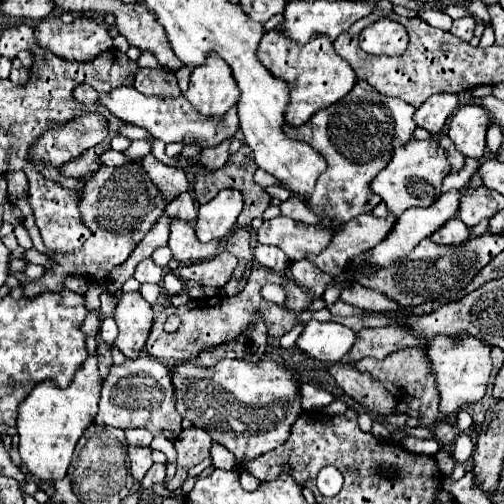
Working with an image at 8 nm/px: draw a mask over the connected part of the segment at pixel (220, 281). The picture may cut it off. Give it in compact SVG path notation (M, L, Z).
M228 251L216 255L214 259L208 261L198 261L186 267L178 269L178 275L182 277L182 281L194 279L202 285L210 285L210 287L224 287L228 283L228 279L232 277L232 271L236 267L238 259L234 259L234 255L230 255Z

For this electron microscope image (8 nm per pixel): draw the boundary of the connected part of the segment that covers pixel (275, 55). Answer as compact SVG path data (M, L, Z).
M276 29L266 31L258 45L258 59L266 69L270 69L272 75L284 79L290 85L290 107L286 109L286 123L294 127L304 125L316 111L340 101L356 85L356 73L344 59L340 59L330 39L324 35L314 35L308 43L300 45Z

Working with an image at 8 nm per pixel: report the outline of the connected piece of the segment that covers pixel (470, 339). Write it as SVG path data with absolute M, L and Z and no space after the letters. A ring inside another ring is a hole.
M458 333L456 337L436 335L426 347L426 357L432 369L430 373L436 379L436 389L440 393L440 411L444 415L452 415L462 405L480 401L484 397L486 383L492 371L492 361L490 361L490 347L482 343L482 339L466 333Z

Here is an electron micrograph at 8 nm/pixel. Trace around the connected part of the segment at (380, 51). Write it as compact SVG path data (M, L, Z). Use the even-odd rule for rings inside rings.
M378 19L362 31L362 49L370 55L402 55L408 49L408 31L398 21Z

